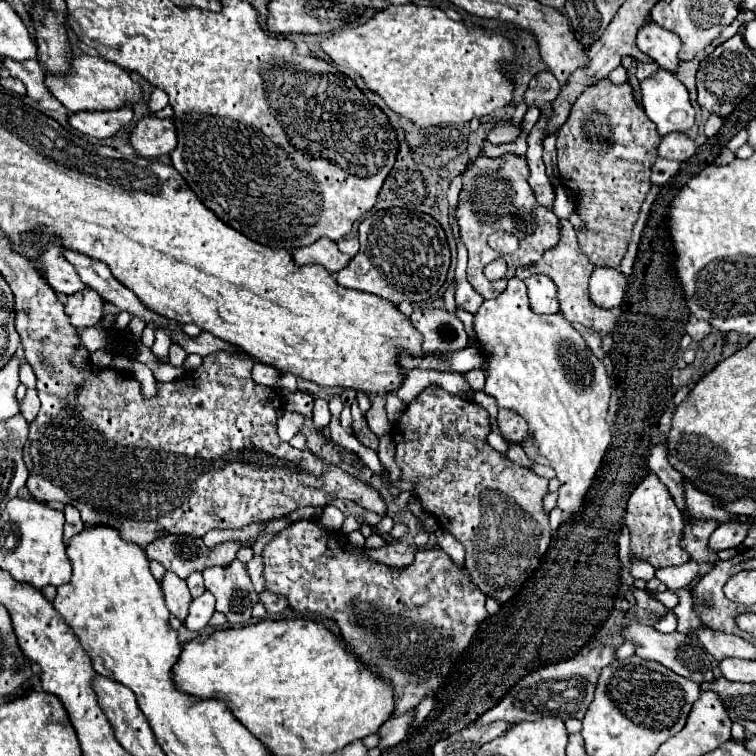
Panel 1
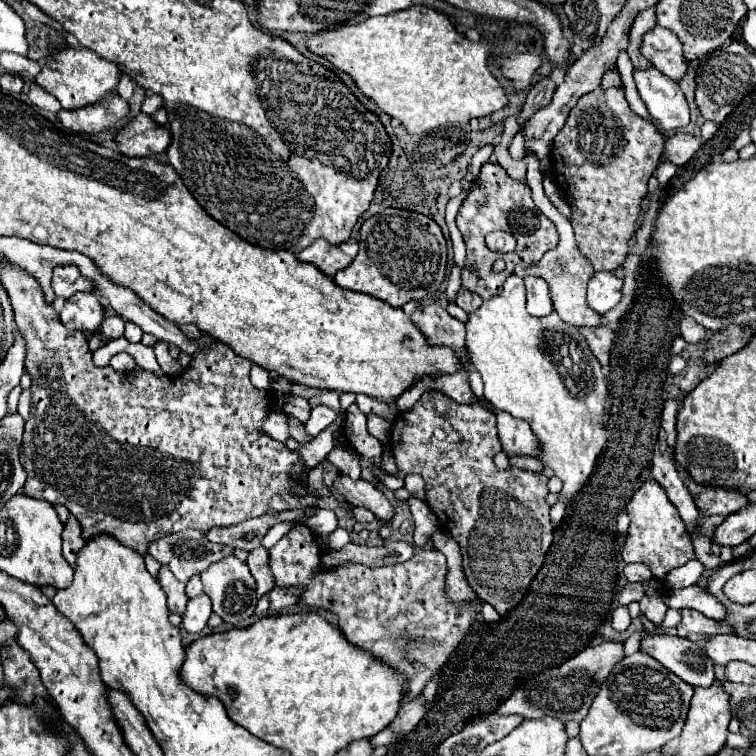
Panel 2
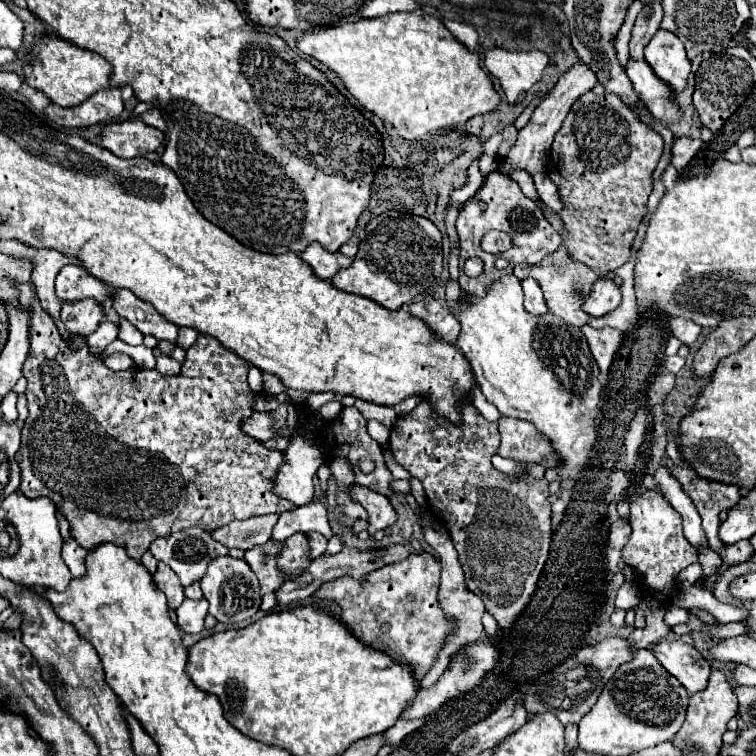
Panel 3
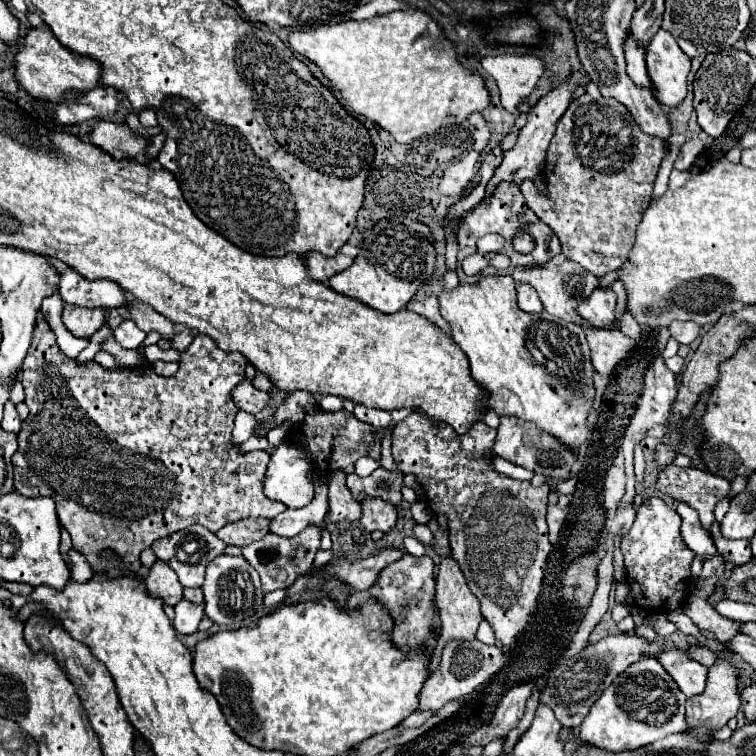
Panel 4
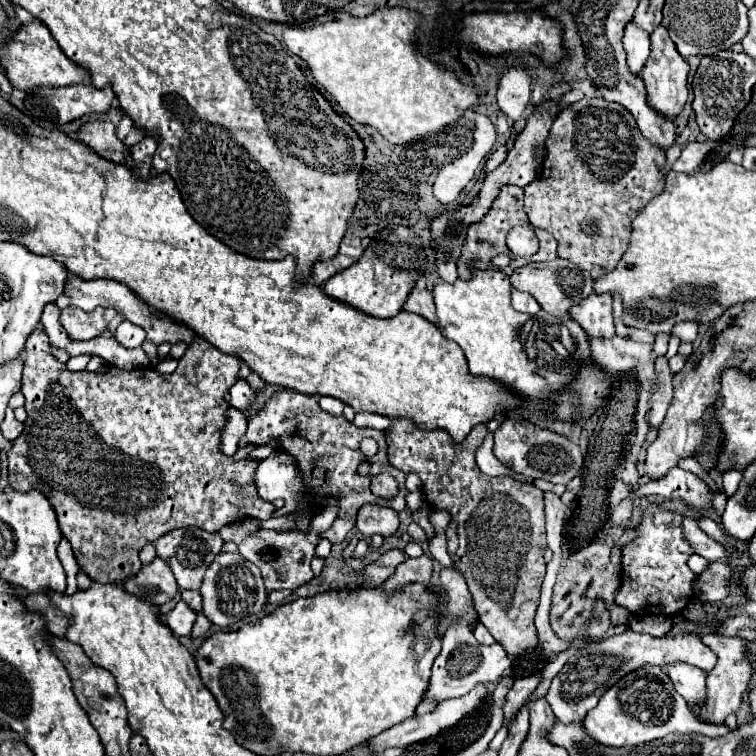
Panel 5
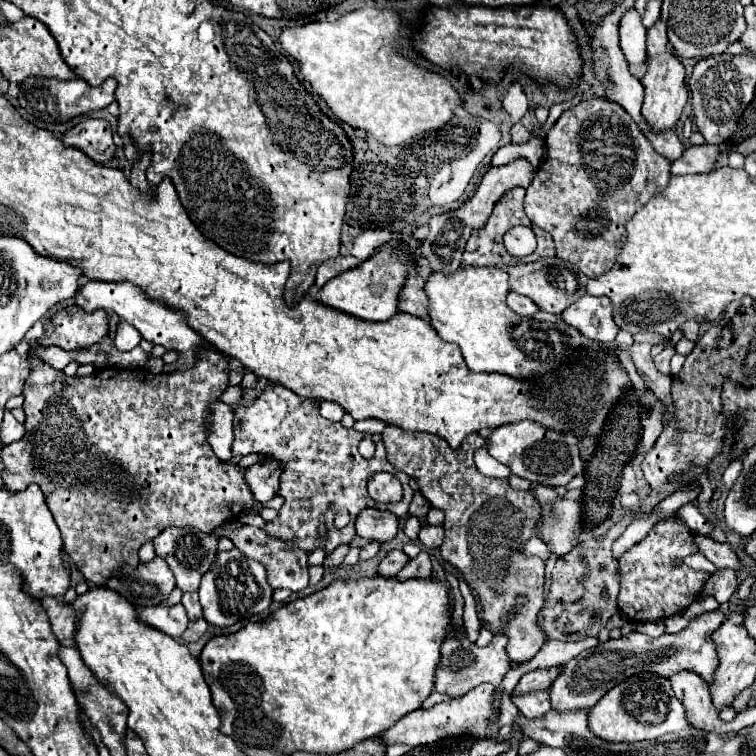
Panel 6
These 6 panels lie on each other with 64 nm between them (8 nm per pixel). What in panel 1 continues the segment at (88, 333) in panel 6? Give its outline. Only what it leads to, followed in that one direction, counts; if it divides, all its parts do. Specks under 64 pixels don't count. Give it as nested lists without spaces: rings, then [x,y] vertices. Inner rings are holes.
[[[84,288],[72,296],[68,296],[64,304],[64,312],[68,314],[74,328],[90,328],[96,326],[102,318],[102,306],[104,300],[100,300],[98,292],[92,292],[92,288]]]

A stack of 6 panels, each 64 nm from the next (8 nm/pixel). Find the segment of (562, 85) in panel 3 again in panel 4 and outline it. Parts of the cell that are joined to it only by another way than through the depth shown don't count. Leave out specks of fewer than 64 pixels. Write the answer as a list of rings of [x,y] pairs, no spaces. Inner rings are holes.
[[[574,70],[568,80],[564,80],[558,88],[550,90],[544,98],[538,100],[538,104],[528,112],[528,122],[526,122],[526,126],[518,132],[516,146],[514,146],[512,150],[504,152],[502,164],[496,168],[494,176],[490,178],[488,188],[486,188],[488,194],[490,194],[500,182],[504,182],[504,180],[514,182],[514,184],[520,184],[520,182],[526,180],[526,178],[534,180],[534,178],[544,170],[546,150],[548,150],[548,144],[550,144],[550,140],[552,140],[552,136],[554,136],[554,132],[556,132],[556,124],[558,124],[560,116],[566,112],[568,104],[574,100],[576,88],[578,88],[578,86],[584,86],[584,84],[588,84],[588,82],[590,82],[590,80],[588,80],[588,76],[586,76],[584,70]]]

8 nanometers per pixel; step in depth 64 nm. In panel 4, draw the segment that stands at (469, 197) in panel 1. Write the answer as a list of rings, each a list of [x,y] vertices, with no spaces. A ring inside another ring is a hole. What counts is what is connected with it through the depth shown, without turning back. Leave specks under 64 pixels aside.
[[[500,184],[496,186],[496,192],[492,192],[492,196],[484,196],[484,200],[474,206],[470,212],[464,214],[464,224],[460,224],[460,232],[458,232],[458,244],[460,244],[460,252],[457,254],[457,268],[456,273],[460,278],[460,284],[474,284],[476,280],[474,278],[468,278],[463,273],[461,263],[468,254],[474,254],[476,252],[476,242],[478,238],[482,238],[484,234],[490,234],[490,232],[498,232],[506,238],[506,248],[502,250],[504,254],[510,256],[512,264],[508,268],[508,272],[512,272],[514,266],[534,266],[534,264],[544,264],[546,260],[550,260],[552,256],[560,254],[560,240],[556,238],[556,234],[552,234],[552,228],[548,228],[532,210],[526,208],[526,200],[518,188],[518,184]],[[520,232],[528,232],[532,234],[534,238],[534,250],[528,254],[528,256],[522,256],[520,252],[516,252],[512,248],[512,240],[520,234]]]

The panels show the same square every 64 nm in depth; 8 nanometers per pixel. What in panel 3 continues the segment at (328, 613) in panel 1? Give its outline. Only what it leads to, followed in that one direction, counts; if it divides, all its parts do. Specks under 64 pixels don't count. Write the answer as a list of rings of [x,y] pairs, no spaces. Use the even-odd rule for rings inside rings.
[[[296,532],[290,538],[286,538],[284,548],[280,550],[278,556],[278,568],[280,574],[286,580],[298,578],[300,574],[304,574],[304,568],[308,568],[308,564],[312,564],[312,560],[308,560],[308,552],[310,552],[310,544],[304,532]],[[422,552],[422,554],[410,554],[402,562],[378,568],[376,572],[370,572],[370,576],[366,576],[364,580],[352,580],[352,576],[342,576],[342,578],[324,582],[312,594],[312,600],[334,602],[340,608],[340,620],[346,624],[346,628],[352,632],[354,638],[362,640],[364,646],[386,652],[388,656],[394,656],[396,662],[402,662],[408,668],[412,668],[414,680],[420,686],[422,678],[434,666],[442,646],[446,644],[446,638],[456,628],[456,622],[448,618],[438,604],[438,586],[440,586],[440,560],[436,560],[428,552]]]

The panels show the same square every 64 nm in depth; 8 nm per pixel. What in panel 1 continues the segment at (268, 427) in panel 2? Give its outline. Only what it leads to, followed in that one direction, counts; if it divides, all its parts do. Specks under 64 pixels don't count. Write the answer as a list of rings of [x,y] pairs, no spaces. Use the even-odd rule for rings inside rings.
[[[282,410],[280,418],[276,420],[276,426],[278,426],[278,436],[284,440],[284,442],[290,442],[298,432],[300,428],[304,426],[308,418],[304,414],[298,414],[298,412],[288,412],[288,410]]]

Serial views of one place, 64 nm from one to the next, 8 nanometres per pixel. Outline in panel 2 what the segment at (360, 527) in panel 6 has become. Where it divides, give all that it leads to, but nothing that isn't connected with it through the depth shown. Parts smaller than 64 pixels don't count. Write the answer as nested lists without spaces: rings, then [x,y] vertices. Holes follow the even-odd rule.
[[[338,474],[334,480],[334,488],[346,502],[374,512],[380,520],[390,520],[394,516],[388,498],[366,480],[352,480],[346,474]]]

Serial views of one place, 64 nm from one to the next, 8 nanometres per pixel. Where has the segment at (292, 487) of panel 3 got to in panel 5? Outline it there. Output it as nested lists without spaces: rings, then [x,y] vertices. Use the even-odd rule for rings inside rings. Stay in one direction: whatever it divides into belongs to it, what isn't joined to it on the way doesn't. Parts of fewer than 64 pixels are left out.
[[[276,450],[270,458],[266,458],[256,470],[256,488],[258,494],[268,502],[274,502],[278,498],[284,500],[284,506],[277,509],[272,518],[296,510],[296,492],[300,492],[300,474],[296,474],[296,464],[292,464],[292,456],[288,456],[288,452]]]

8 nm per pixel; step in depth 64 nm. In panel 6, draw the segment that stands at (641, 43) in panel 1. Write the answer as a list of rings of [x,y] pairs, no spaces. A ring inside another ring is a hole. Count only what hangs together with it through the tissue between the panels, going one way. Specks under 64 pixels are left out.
[[[658,20],[650,30],[648,30],[648,60],[646,60],[646,74],[640,80],[646,96],[644,96],[644,118],[652,124],[652,128],[656,130],[666,130],[666,128],[674,128],[674,124],[678,122],[686,100],[688,100],[688,90],[684,84],[686,78],[686,70],[680,64],[680,60],[672,54],[672,50],[668,48],[668,36],[666,36],[666,24],[662,20]]]

